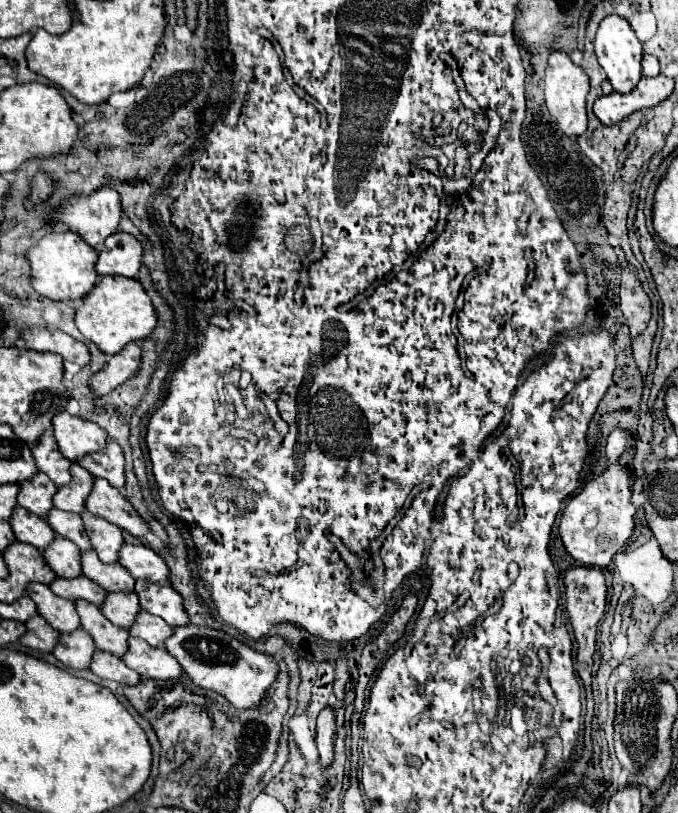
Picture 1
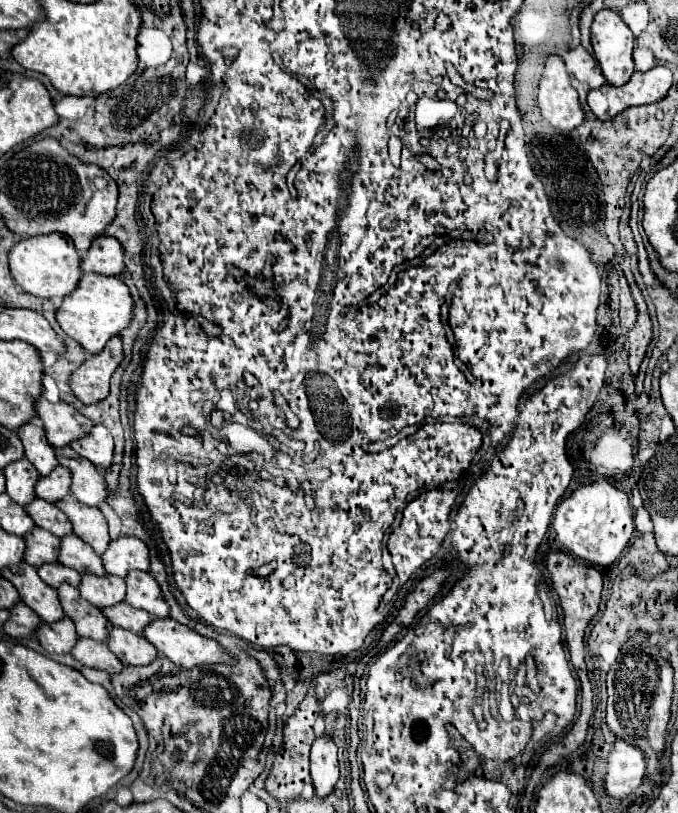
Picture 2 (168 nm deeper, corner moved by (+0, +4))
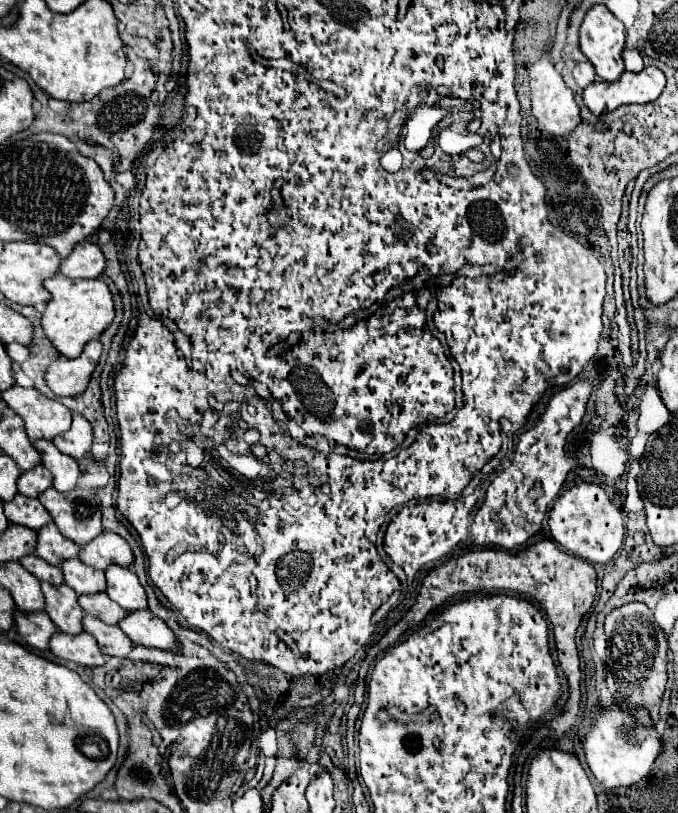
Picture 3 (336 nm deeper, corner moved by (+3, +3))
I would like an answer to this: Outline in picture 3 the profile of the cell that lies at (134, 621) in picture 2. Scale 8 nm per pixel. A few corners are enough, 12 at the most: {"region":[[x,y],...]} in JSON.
{"region":[[105,593],[81,595],[85,613],[109,625],[127,615]]}

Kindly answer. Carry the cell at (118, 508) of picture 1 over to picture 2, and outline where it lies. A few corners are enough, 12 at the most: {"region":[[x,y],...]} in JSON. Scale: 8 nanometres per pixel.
{"region":[[70,446],[56,448],[72,470],[72,494],[88,506],[108,500],[104,474]]}

